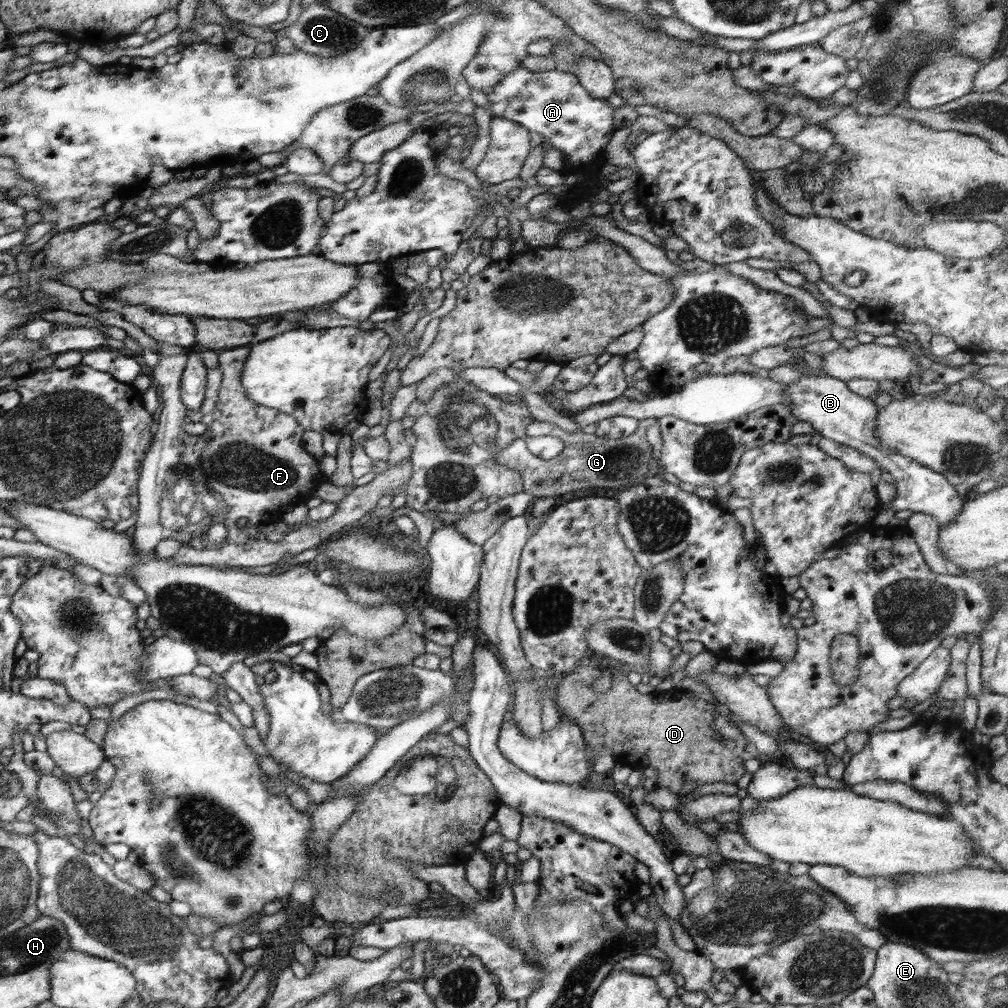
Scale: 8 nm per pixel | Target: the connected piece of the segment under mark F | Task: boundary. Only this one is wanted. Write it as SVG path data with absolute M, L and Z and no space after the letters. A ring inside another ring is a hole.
M250 345L218 351L223 376L217 400L221 415L202 434L208 441L202 449L202 470L210 488L219 492L227 504L226 514L221 517L228 534L220 542L221 547L254 541L248 528L267 522L269 514L281 506L306 503L311 492L327 480L320 472L320 460L304 448L304 430L298 421L258 404L245 392L241 379L251 351ZM239 518L248 519L244 528L236 523Z

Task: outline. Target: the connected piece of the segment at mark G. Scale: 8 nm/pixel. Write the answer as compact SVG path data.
M653 418L641 420L632 434L609 439L580 430L570 434L554 423L532 419L526 426L527 436L556 436L563 440L564 449L558 458L545 460L532 454L526 448L526 441L524 441L526 437L518 437L507 447L495 452L495 461L510 470L519 472L523 478L523 490L532 496L555 497L572 490L596 488L596 486L607 489L611 494L629 486L636 486L648 476L650 470L648 464L653 460L653 456L652 446L646 439L646 430L655 422L657 419Z

